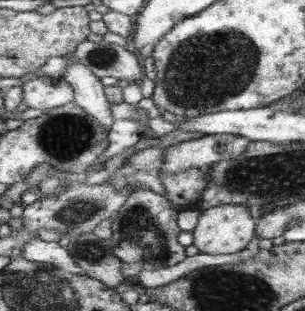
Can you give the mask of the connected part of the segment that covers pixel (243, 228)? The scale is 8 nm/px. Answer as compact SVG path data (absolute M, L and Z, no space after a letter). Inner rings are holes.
M218 205L202 210L198 226L192 231L193 244L199 252L211 255L239 254L247 250L257 237L258 221L251 217L249 208L245 205Z

